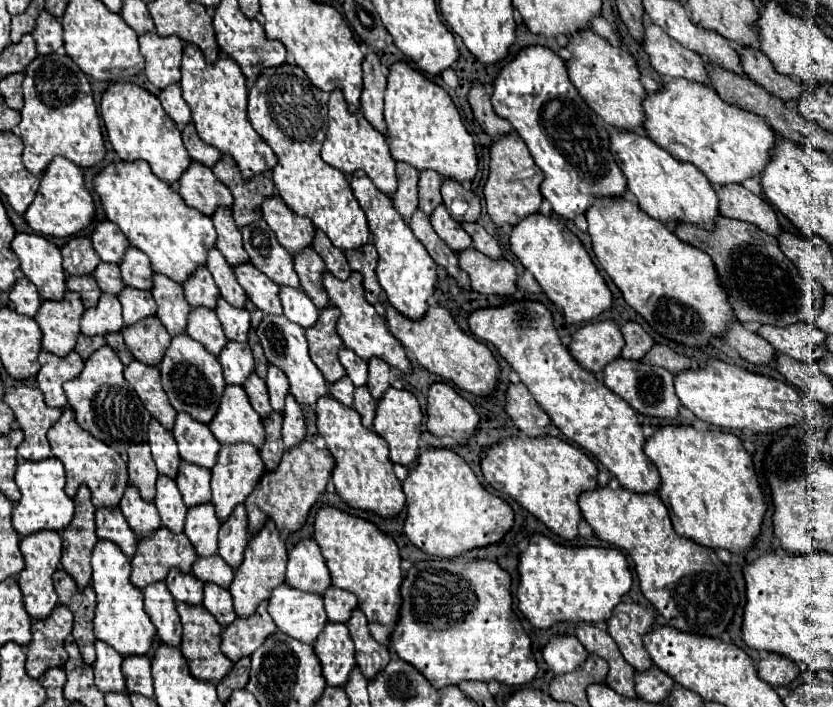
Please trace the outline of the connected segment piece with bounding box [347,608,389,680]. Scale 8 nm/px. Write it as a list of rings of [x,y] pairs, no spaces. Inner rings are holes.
[[[361,608],[353,610],[353,616],[347,622],[351,638],[355,642],[355,660],[367,680],[371,680],[377,672],[381,672],[389,664],[389,650],[373,640],[369,632],[369,622]]]

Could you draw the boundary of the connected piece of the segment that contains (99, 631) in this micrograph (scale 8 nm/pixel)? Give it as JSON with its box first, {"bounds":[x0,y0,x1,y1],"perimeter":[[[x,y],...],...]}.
{"bounds":[91,540,155,656],"perimeter":[[[97,540],[91,556],[91,568],[91,584],[97,594],[97,608],[93,618],[95,636],[113,646],[121,656],[147,654],[155,640],[155,626],[143,608],[143,592],[129,580],[129,558],[121,554],[117,544],[109,544],[109,540]]]}

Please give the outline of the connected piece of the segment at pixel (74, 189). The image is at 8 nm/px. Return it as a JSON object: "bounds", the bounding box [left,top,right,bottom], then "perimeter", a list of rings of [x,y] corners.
{"bounds":[25,156,95,236],"perimeter":[[[55,156],[49,168],[41,176],[41,184],[37,190],[35,200],[25,212],[25,220],[37,234],[43,236],[73,236],[79,230],[83,230],[95,216],[95,206],[89,190],[83,182],[83,172],[79,166],[75,166],[71,160],[65,160],[61,156]]]}

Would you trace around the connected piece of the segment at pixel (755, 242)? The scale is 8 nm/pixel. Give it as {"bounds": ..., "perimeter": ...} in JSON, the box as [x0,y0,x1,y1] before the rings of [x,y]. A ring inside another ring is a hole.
{"bounds":[673,216,803,326],"perimeter":[[[717,216],[713,230],[693,228],[693,224],[677,224],[673,232],[683,242],[707,252],[713,258],[713,264],[717,268],[717,280],[723,292],[727,292],[727,300],[739,322],[789,326],[803,320],[795,308],[801,298],[797,282],[803,282],[803,276],[779,250],[775,236],[761,232],[749,222],[725,216]]]}

